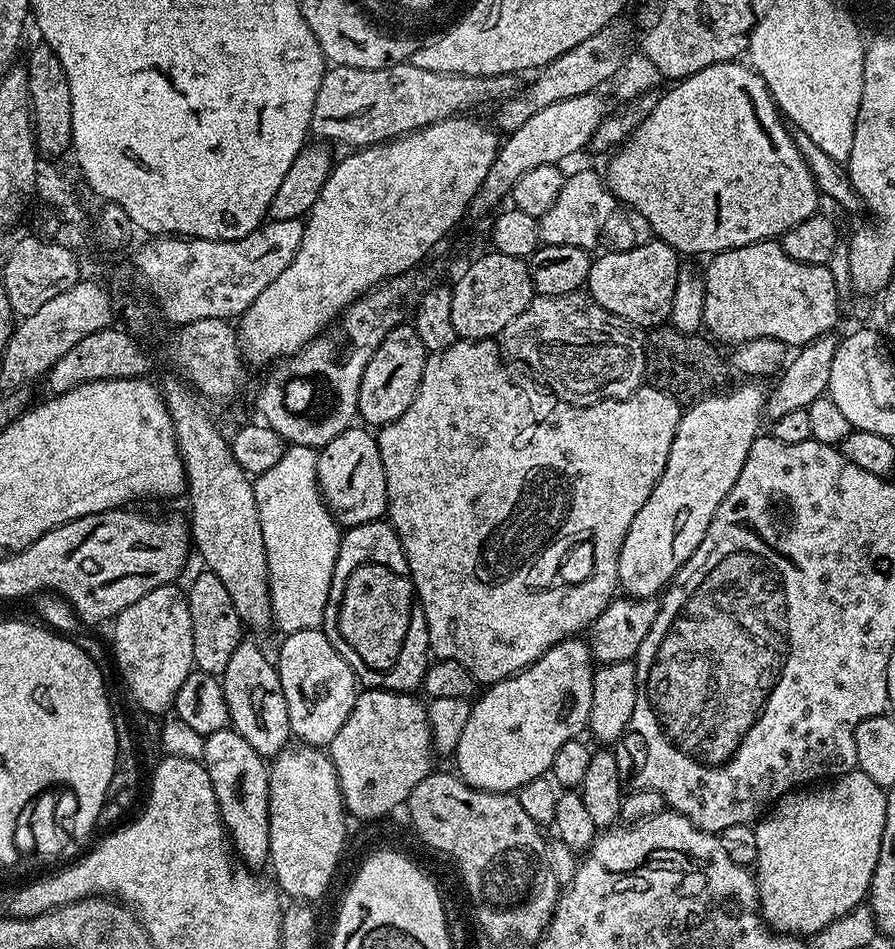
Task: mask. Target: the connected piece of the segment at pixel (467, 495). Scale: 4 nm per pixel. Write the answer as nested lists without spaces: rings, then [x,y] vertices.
[[[457,339],[446,350],[431,353],[422,370],[418,394],[414,402],[410,402],[406,414],[394,418],[394,422],[383,425],[375,433],[378,454],[382,454],[382,466],[386,470],[386,519],[398,534],[410,566],[416,598],[426,618],[431,655],[441,660],[456,660],[466,666],[480,686],[496,684],[528,668],[558,642],[583,633],[580,631],[583,628],[585,631],[596,621],[598,614],[606,610],[618,592],[618,554],[622,542],[626,542],[626,530],[630,530],[634,514],[646,506],[646,498],[650,498],[658,478],[662,478],[662,470],[666,470],[666,458],[670,458],[670,446],[674,446],[674,434],[682,415],[681,401],[651,386],[641,386],[621,400],[567,404],[538,382],[535,375],[511,363],[504,364],[503,359],[501,345],[495,339]]]

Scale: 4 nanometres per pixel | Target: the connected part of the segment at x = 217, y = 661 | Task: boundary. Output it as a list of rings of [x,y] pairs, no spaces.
[[[200,570],[186,588],[188,605],[190,606],[190,622],[194,638],[193,665],[201,672],[222,674],[226,670],[226,662],[230,662],[230,654],[238,650],[242,639],[242,625],[238,618],[238,610],[234,610],[234,602],[230,602],[230,594],[221,580],[207,570]]]

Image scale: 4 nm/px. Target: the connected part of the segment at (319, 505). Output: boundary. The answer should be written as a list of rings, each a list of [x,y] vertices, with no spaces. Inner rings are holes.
[[[297,444],[285,447],[282,458],[255,477],[252,485],[262,524],[262,542],[266,546],[272,622],[284,634],[323,625],[334,562],[340,549],[341,525],[332,517],[316,482],[317,455],[315,448]]]

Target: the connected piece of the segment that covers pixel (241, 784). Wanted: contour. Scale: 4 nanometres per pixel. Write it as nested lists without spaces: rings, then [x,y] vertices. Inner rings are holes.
[[[227,727],[205,737],[200,760],[210,774],[235,855],[247,867],[265,865],[269,861],[269,767],[265,759],[235,729]]]

